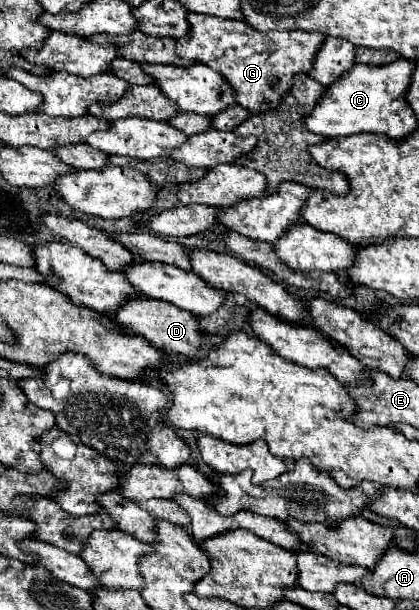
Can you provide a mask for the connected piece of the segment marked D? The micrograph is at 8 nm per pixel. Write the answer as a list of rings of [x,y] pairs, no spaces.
[[[135,296],[115,310],[113,322],[119,324],[121,328],[133,330],[135,334],[141,334],[153,348],[157,348],[161,352],[173,352],[173,354],[177,352],[177,354],[193,356],[195,350],[201,346],[197,316],[189,314],[187,310],[181,310],[169,302],[163,302],[163,300]]]

